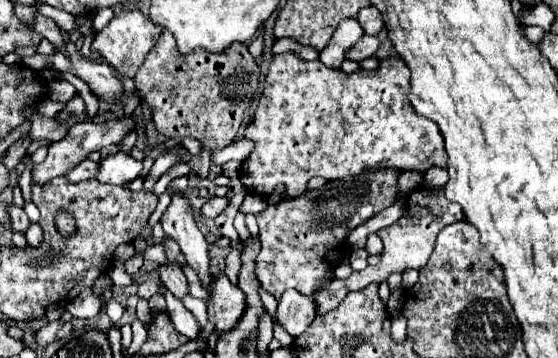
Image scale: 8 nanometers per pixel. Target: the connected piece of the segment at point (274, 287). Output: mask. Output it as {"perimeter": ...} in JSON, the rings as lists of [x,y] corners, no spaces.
{"perimeter":[[[380,169],[348,181],[328,181],[320,189],[310,189],[296,199],[280,201],[258,213],[262,251],[256,259],[256,275],[262,289],[278,301],[286,289],[312,295],[320,285],[332,281],[334,265],[326,263],[326,255],[348,251],[350,231],[396,201],[398,175],[398,171]]]}

